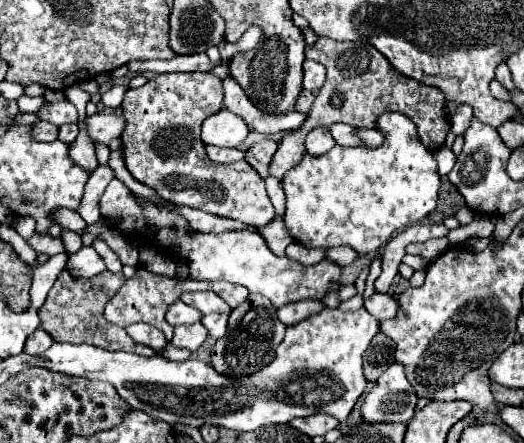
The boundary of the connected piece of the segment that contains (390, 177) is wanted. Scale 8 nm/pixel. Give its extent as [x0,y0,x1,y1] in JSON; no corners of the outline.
[282,114,440,254]

